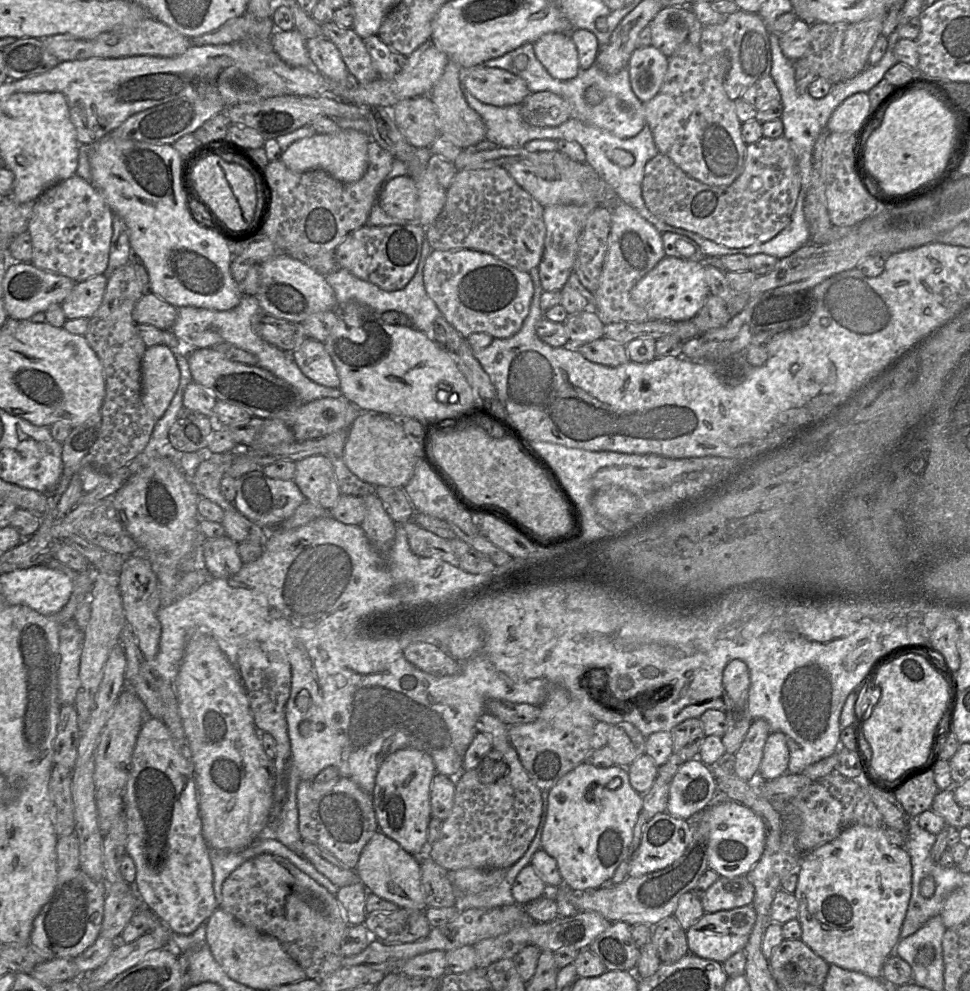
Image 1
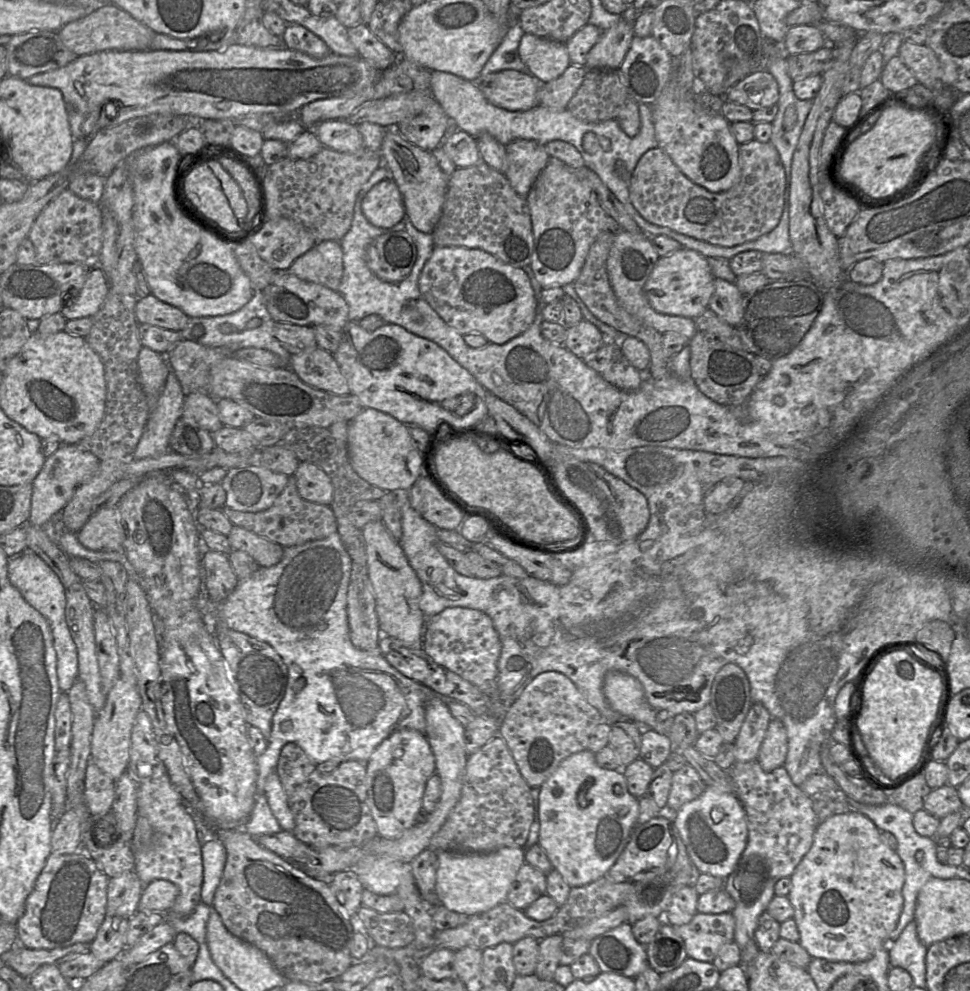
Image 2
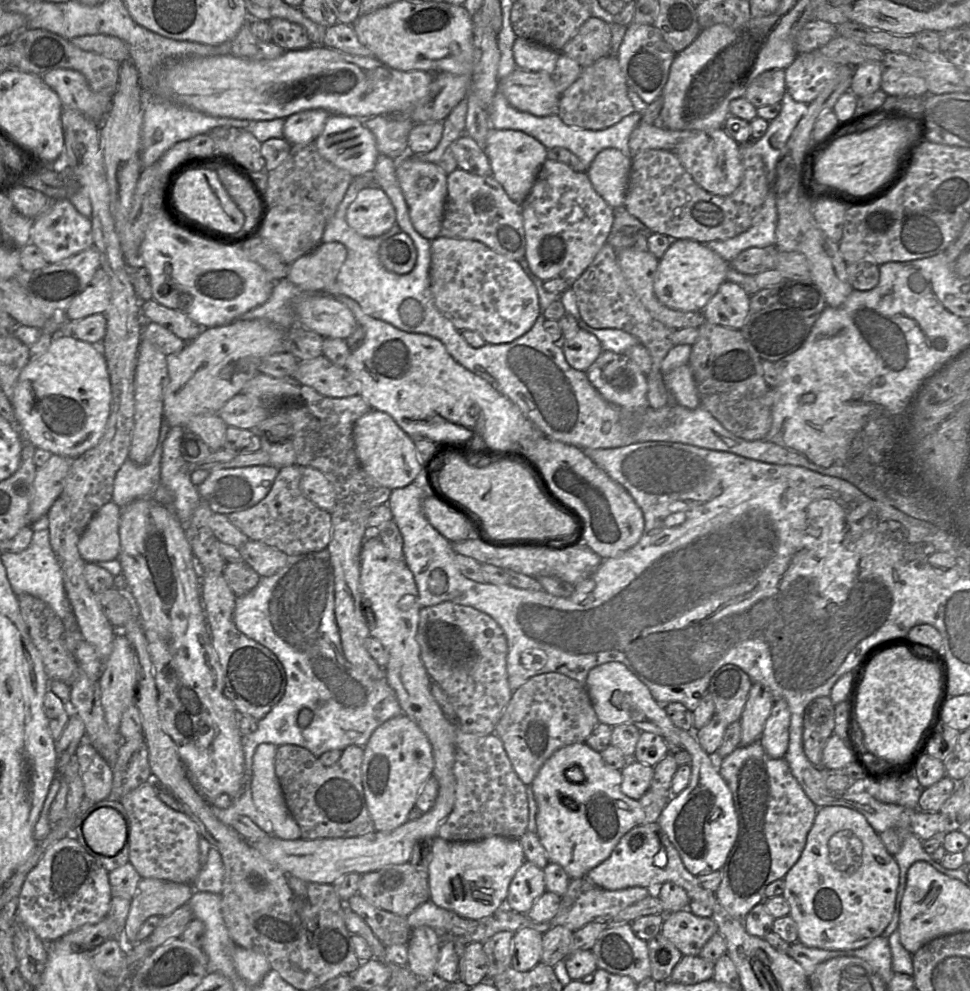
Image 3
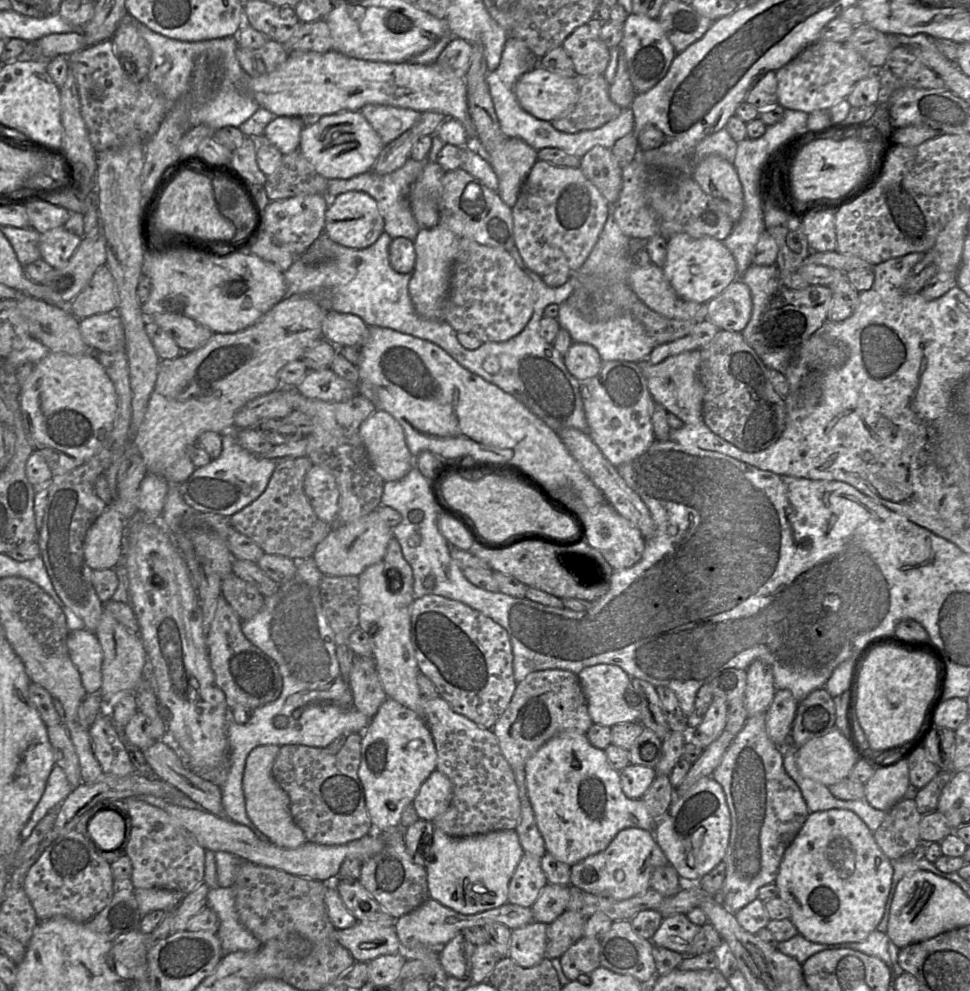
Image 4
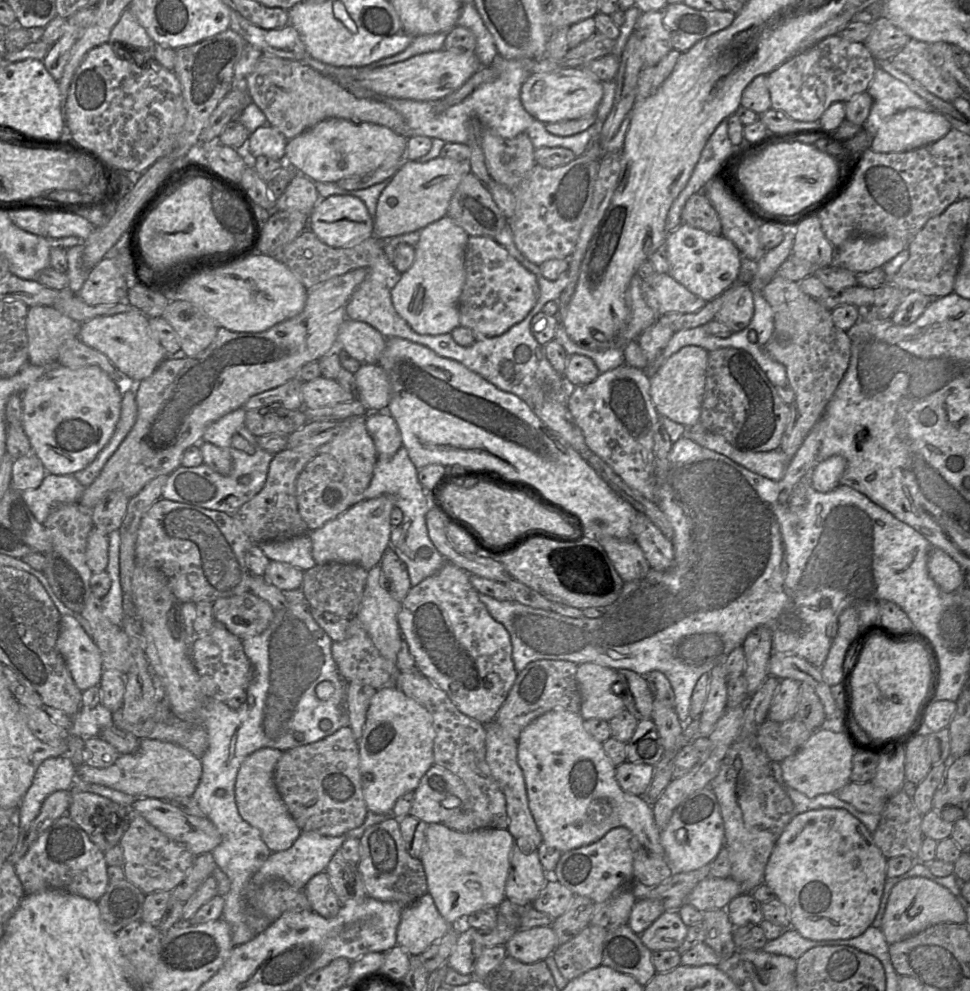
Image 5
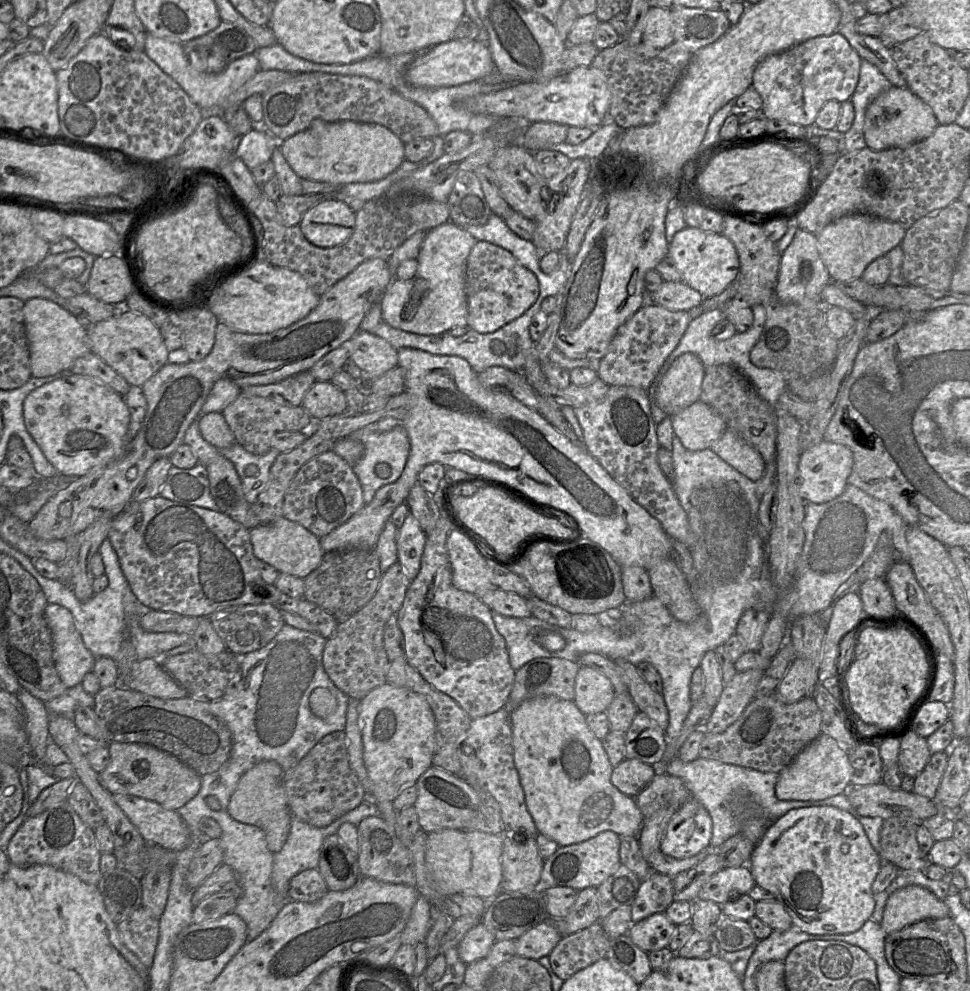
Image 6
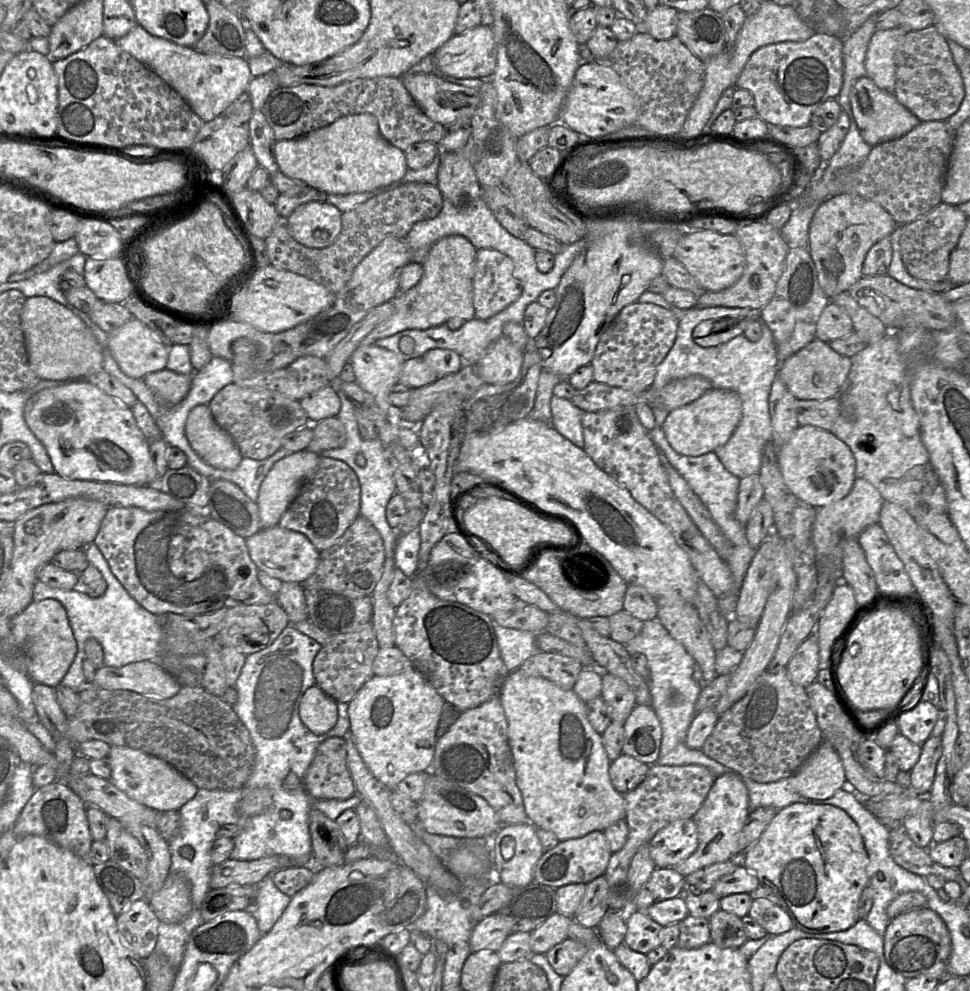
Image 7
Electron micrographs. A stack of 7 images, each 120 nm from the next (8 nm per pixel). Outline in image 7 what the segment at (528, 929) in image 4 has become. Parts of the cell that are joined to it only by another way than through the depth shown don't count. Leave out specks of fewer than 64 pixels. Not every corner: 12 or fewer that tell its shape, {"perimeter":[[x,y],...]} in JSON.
{"perimeter":[[555,912],[530,934],[532,954],[568,938],[573,917]]}

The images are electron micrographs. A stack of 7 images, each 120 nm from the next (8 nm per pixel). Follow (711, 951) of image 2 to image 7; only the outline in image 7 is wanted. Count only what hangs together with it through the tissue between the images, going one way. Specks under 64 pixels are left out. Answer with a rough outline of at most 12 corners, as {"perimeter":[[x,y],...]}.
{"perimeter":[[645,911],[626,914],[623,943],[646,954],[661,946],[663,927]]}

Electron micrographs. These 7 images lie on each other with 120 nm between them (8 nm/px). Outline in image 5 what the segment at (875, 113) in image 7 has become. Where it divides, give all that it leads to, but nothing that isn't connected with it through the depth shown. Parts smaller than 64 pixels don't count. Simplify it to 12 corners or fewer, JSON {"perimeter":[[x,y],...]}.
{"perimeter":[[909,108],[882,123],[870,149],[913,151],[951,128],[938,112]]}

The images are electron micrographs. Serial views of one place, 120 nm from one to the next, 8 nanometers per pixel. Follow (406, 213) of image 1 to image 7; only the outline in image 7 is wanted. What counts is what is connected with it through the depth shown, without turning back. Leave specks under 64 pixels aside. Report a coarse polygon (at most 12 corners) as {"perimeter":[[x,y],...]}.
{"perimeter":[[327,201],[299,205],[286,227],[299,243],[325,248],[342,212]]}

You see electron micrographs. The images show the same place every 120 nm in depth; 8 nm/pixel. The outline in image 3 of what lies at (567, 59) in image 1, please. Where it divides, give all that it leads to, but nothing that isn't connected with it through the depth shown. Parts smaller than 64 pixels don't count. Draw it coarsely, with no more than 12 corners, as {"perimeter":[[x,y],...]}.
{"perimeter":[[521,37],[517,68],[549,75],[561,53]]}

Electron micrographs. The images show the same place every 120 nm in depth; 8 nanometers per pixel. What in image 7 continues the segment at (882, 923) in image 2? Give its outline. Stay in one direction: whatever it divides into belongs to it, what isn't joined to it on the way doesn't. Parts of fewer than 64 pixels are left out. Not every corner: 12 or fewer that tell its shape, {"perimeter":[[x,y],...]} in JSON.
{"perimeter":[[842,808],[777,810],[739,862],[804,932],[859,920],[869,856]]}

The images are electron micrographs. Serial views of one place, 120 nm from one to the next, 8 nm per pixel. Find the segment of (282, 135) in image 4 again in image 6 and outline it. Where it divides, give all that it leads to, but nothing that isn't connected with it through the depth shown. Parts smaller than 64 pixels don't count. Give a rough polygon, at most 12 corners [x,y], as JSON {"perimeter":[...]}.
{"perimeter":[[261,127],[237,140],[234,155],[250,169],[270,161],[279,141]]}

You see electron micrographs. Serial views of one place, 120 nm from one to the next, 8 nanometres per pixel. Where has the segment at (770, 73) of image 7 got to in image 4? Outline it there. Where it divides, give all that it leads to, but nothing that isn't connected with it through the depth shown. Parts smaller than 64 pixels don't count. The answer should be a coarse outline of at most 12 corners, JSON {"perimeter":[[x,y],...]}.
{"perimeter":[[818,40],[775,71],[777,103],[807,114],[846,99],[872,66]]}

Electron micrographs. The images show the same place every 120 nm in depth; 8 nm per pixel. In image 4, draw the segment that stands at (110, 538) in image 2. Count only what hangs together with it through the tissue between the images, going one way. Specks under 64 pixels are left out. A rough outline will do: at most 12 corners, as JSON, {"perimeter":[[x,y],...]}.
{"perimeter":[[107,508],[88,529],[84,559],[92,570],[114,568],[124,526]]}

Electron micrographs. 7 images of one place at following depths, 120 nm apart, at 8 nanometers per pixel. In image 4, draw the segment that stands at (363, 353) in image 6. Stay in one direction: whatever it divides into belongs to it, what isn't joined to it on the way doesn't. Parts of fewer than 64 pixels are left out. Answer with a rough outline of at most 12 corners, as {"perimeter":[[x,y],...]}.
{"perimeter":[[329,311],[323,338],[361,346],[369,326],[357,315]]}

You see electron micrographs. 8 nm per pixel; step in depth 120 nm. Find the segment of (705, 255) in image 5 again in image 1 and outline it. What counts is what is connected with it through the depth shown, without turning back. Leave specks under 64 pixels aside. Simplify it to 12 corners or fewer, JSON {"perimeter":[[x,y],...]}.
{"perimeter":[[665,256],[631,290],[651,320],[693,319],[704,263]]}

